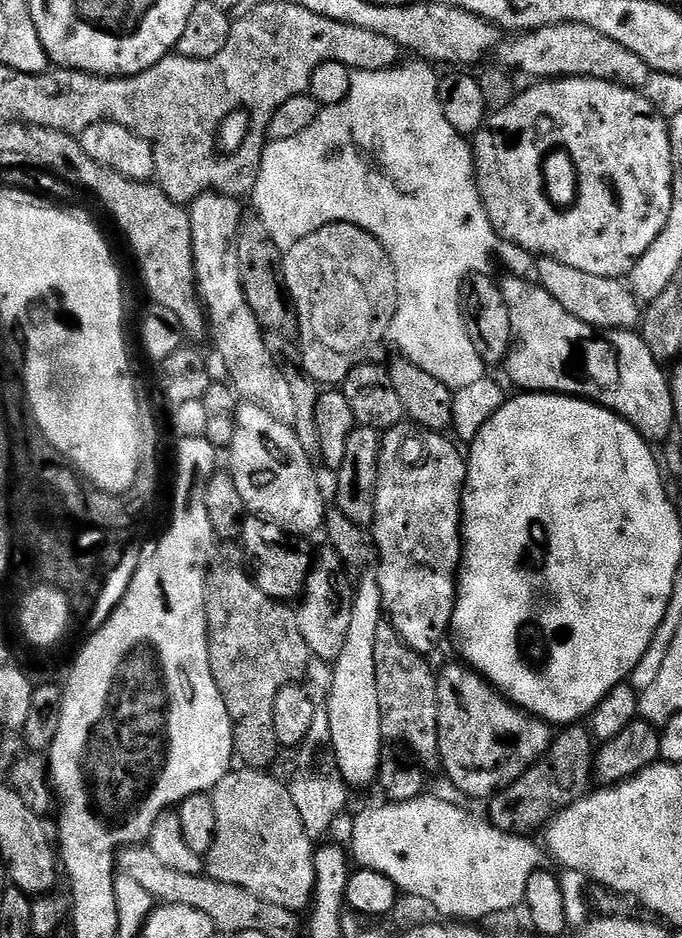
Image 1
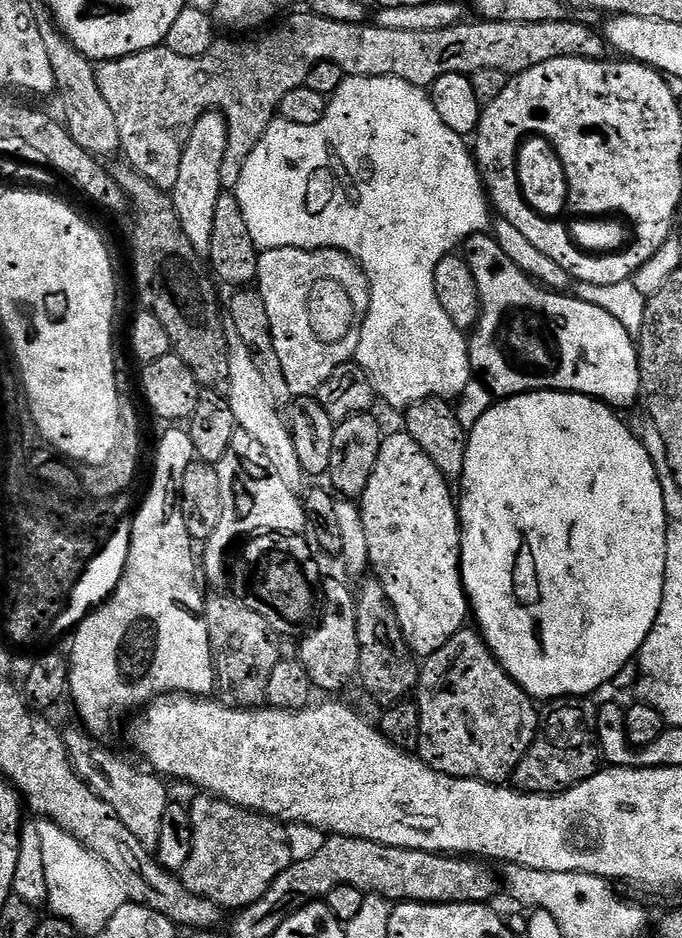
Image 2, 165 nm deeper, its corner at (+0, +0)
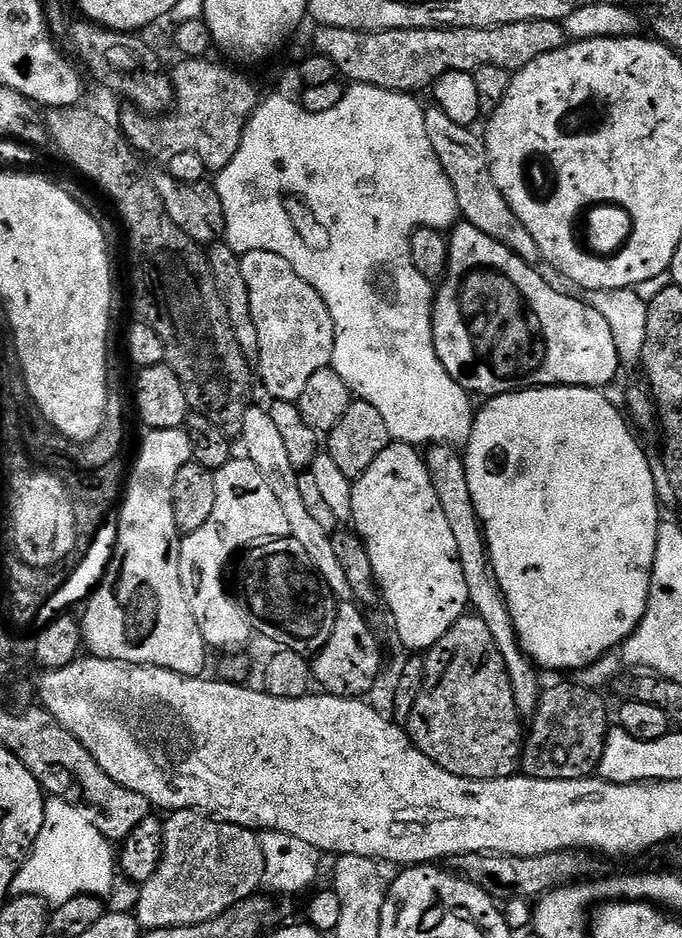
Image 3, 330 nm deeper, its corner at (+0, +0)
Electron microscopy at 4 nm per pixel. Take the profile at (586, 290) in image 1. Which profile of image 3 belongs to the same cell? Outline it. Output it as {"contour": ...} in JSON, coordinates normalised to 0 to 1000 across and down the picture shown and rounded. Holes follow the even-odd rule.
{"contour":[[[638,113],[623,118],[625,143],[630,143],[630,156],[636,156],[636,164],[642,164],[642,173],[648,173],[648,181],[654,190],[660,190],[660,198],[666,198],[666,207],[672,211],[672,220],[679,238],[701,241],[713,254],[724,254],[724,258],[736,258],[742,267],[760,271],[765,279],[786,283],[795,277],[789,267],[789,258],[777,251],[777,245],[760,237],[760,228],[748,224],[742,211],[736,211],[736,203],[724,198],[724,186],[718,186],[716,161],[708,148],[696,145],[692,136],[672,134],[672,130],[654,126],[648,117]]]}

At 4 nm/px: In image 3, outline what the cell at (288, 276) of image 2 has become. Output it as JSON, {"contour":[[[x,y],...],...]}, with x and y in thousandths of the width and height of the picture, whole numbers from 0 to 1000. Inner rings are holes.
{"contour":[[[384,267],[361,269],[352,273],[355,293],[365,310],[367,332],[378,352],[378,405],[387,408],[399,426],[438,428],[449,407],[466,399],[466,394],[487,387],[493,357],[490,343],[478,322],[408,271]]]}

